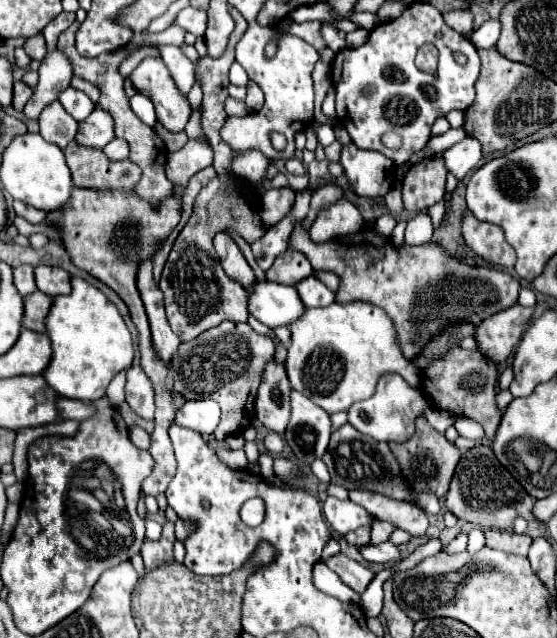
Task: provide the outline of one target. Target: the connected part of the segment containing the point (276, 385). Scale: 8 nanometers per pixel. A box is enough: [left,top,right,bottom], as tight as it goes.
[255,360,291,434]

